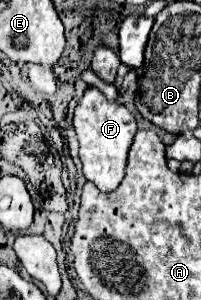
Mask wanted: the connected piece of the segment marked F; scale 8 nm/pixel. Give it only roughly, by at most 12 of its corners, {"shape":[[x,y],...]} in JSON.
{"shape":[[89,86],[73,126],[85,178],[111,192],[125,176],[133,114]]}

